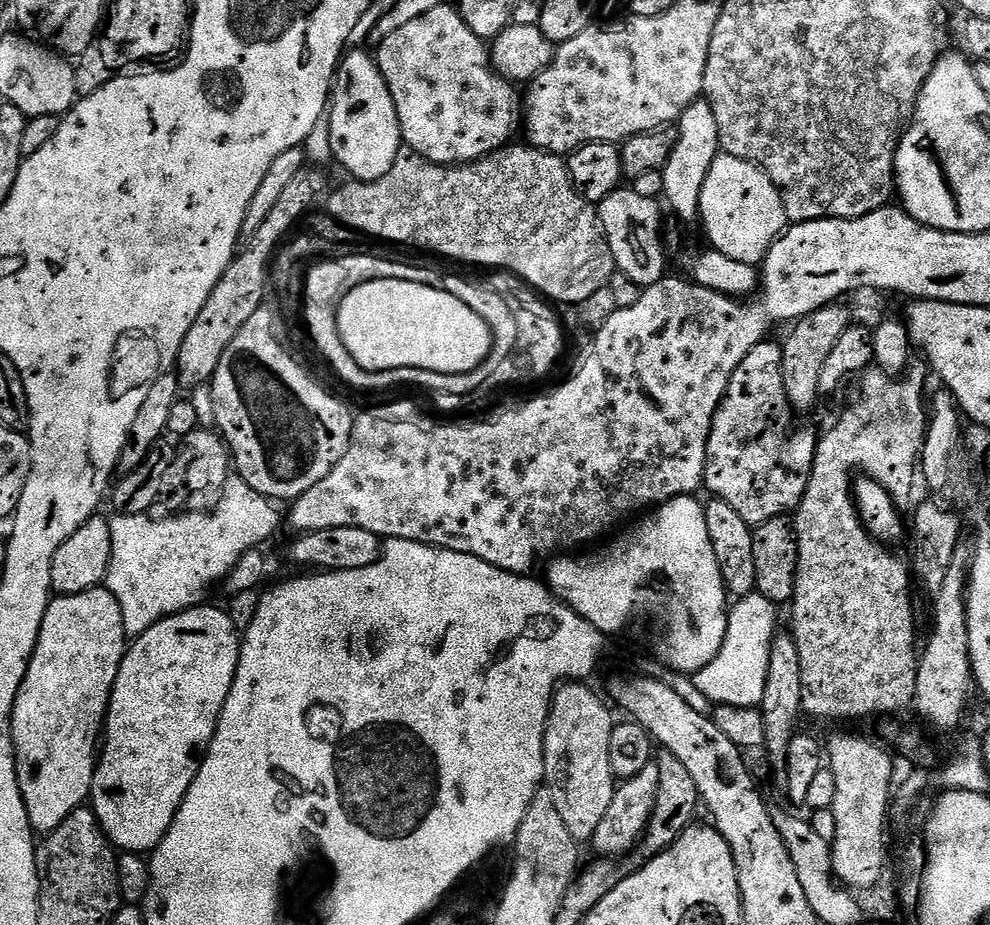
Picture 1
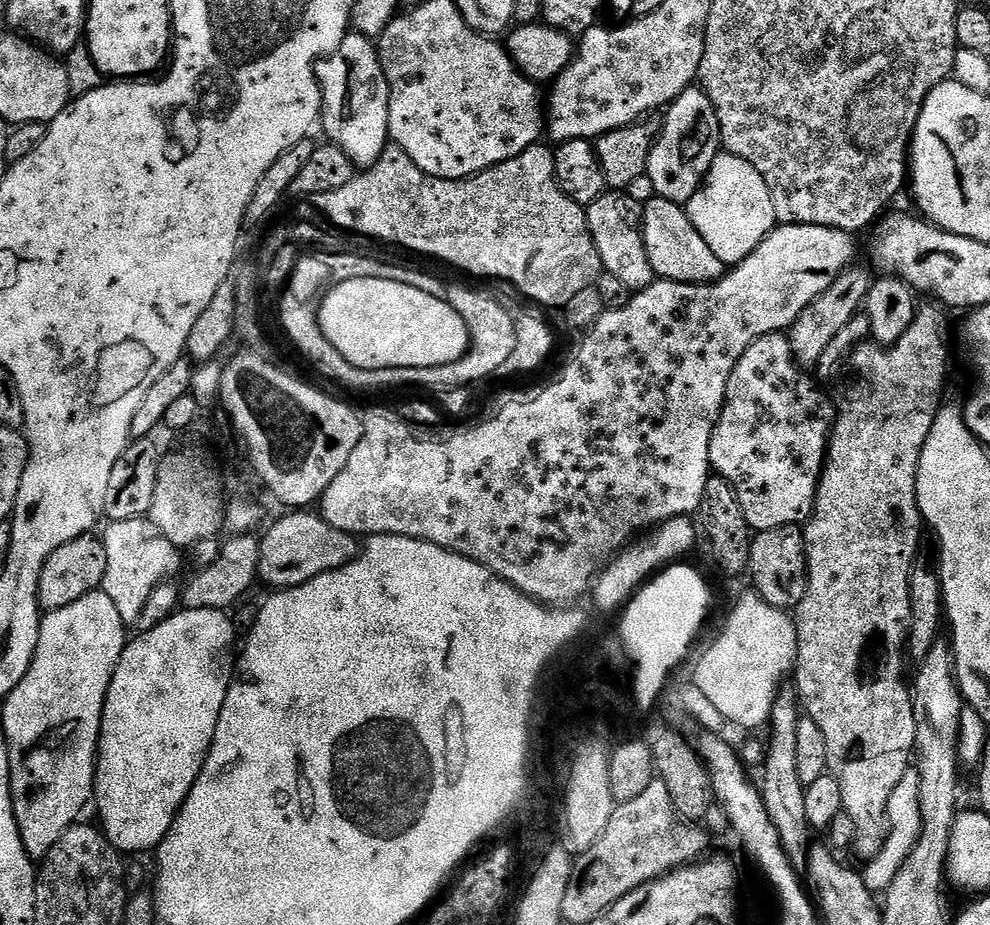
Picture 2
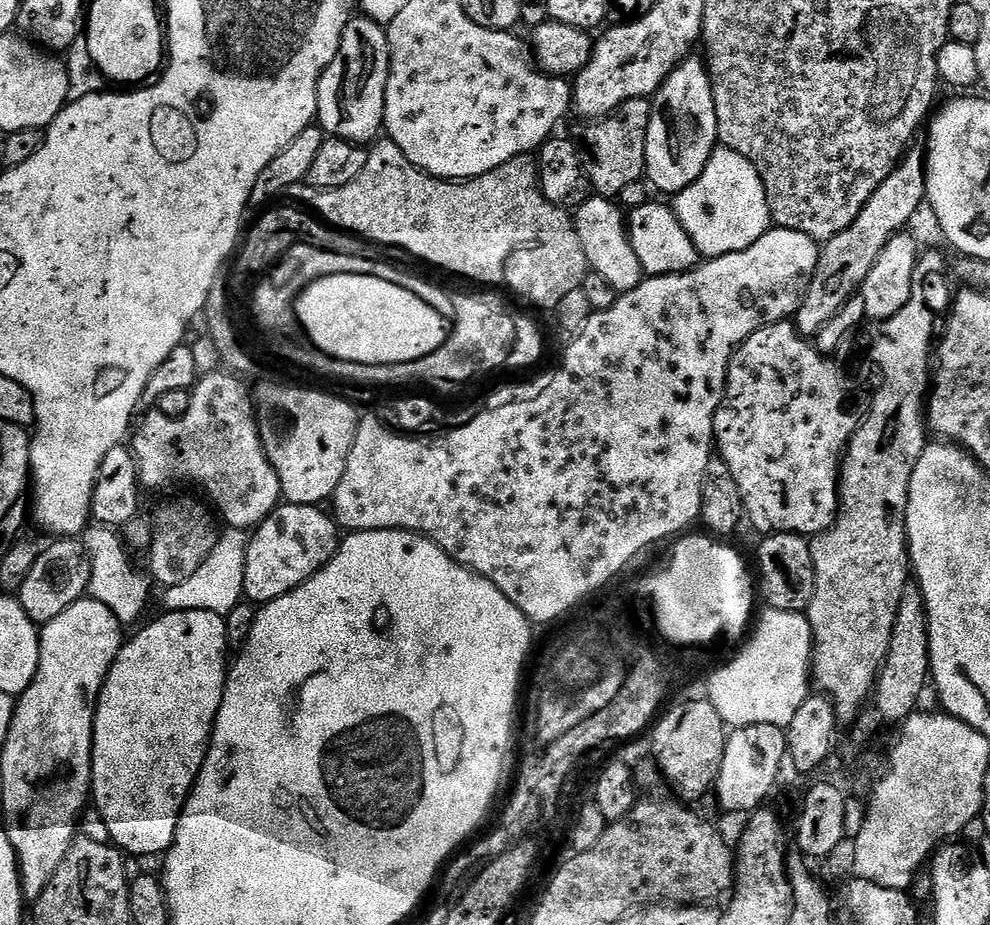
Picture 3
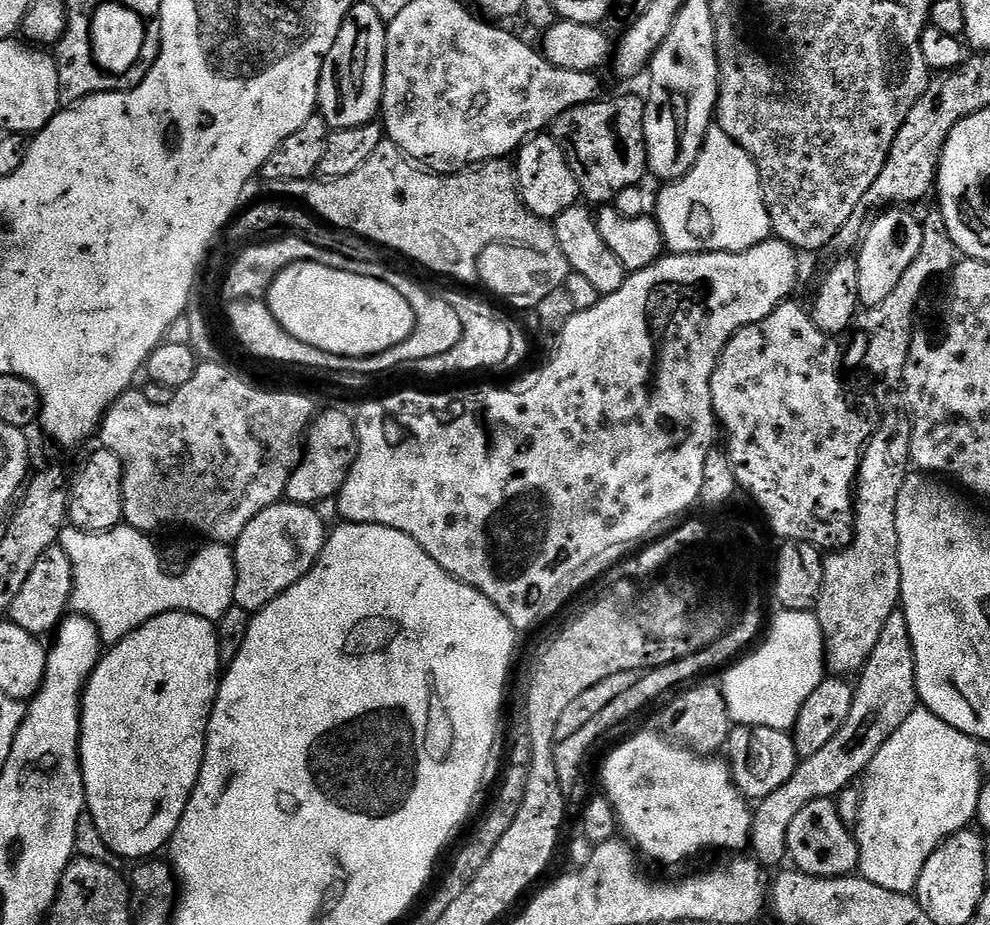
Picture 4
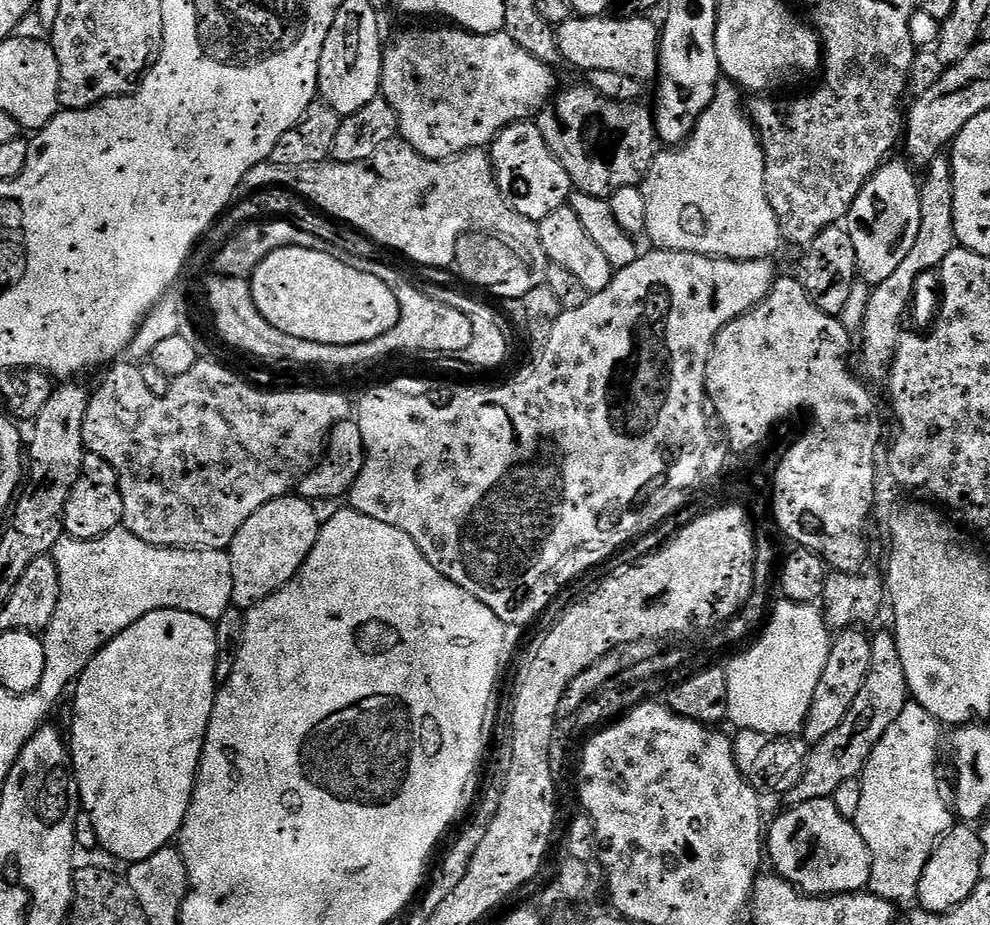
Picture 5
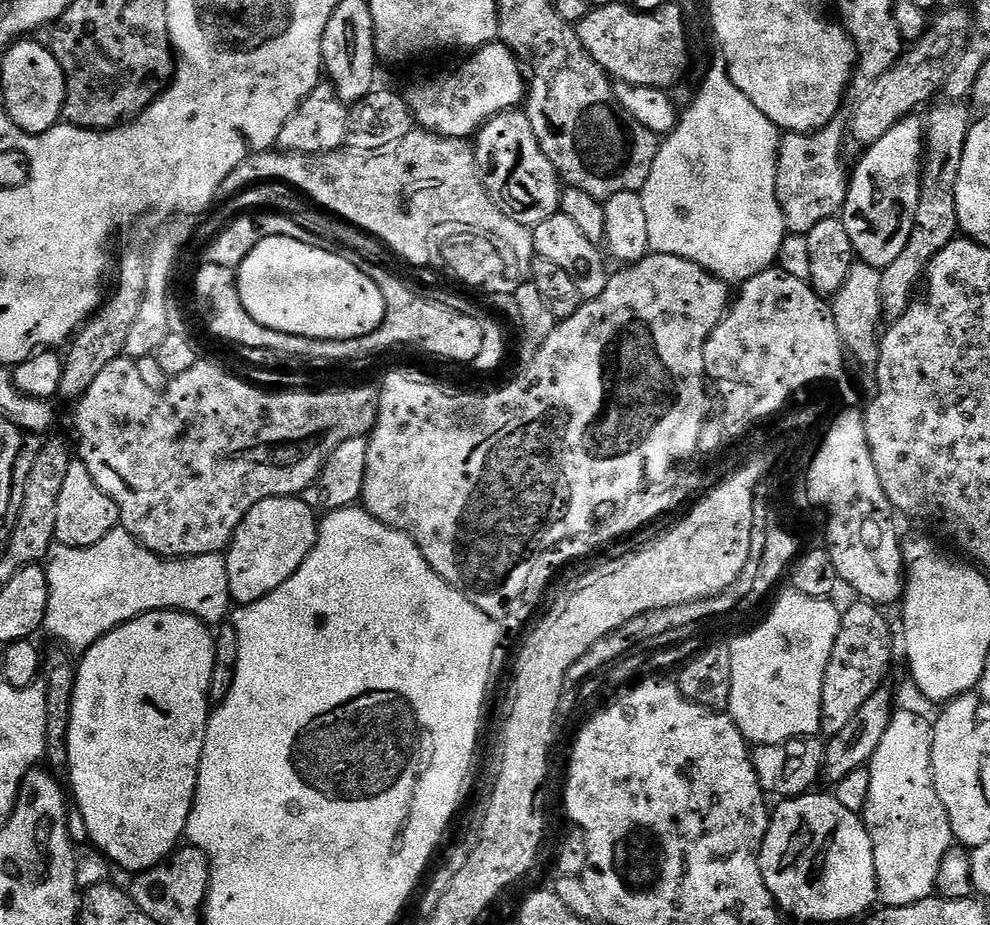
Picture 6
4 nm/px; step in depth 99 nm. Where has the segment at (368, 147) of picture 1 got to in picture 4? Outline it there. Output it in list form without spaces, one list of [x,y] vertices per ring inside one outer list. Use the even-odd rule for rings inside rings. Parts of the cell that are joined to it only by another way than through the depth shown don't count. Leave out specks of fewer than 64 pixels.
[[[357,2],[346,14],[342,22],[342,30],[338,30],[338,38],[325,58],[320,75],[319,115],[323,116],[329,129],[353,128],[363,124],[371,124],[380,116],[380,103],[384,93],[384,59],[386,58],[386,22],[367,2]]]

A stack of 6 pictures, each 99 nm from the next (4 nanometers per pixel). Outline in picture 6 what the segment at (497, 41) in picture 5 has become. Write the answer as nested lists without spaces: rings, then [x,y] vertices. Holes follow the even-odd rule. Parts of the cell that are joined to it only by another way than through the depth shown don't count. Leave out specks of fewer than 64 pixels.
[[[483,44],[469,56],[472,57],[462,61],[453,76],[436,76],[406,92],[413,121],[423,131],[455,140],[468,140],[475,137],[490,118],[519,109],[525,103],[525,69],[505,44]]]

